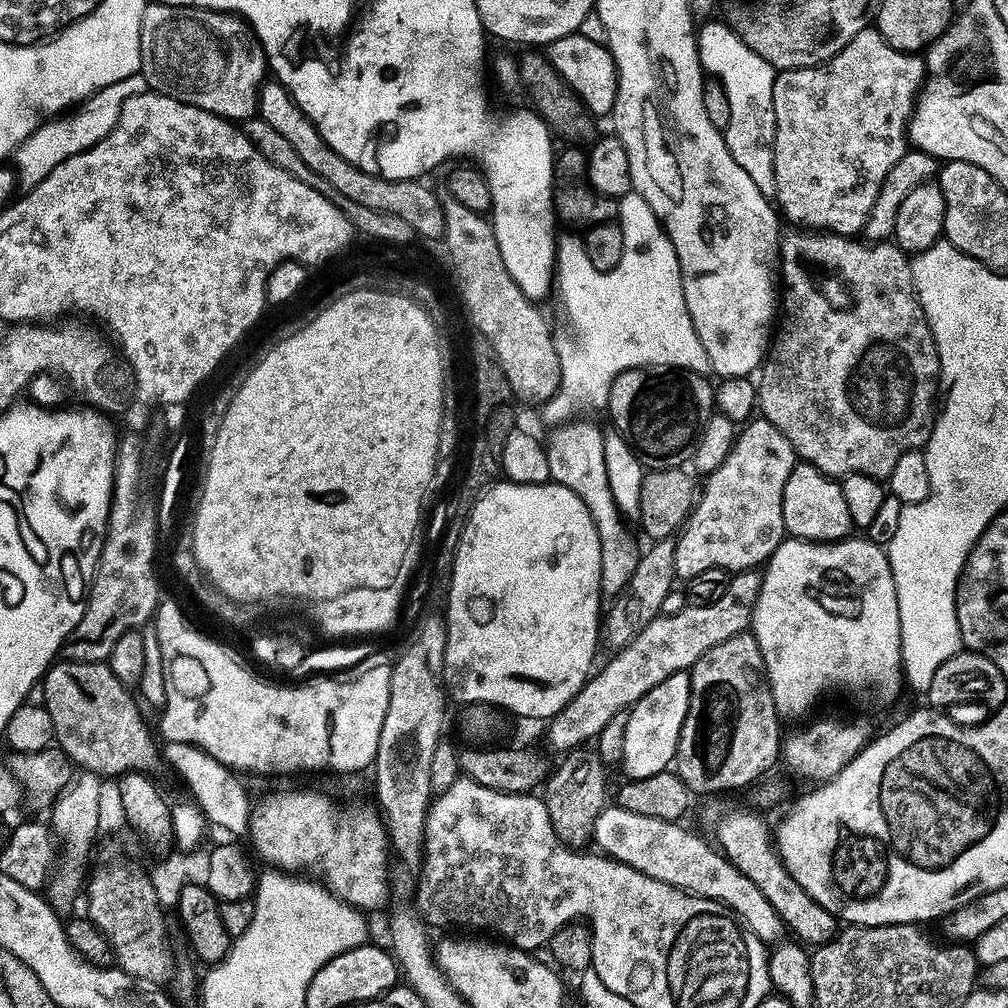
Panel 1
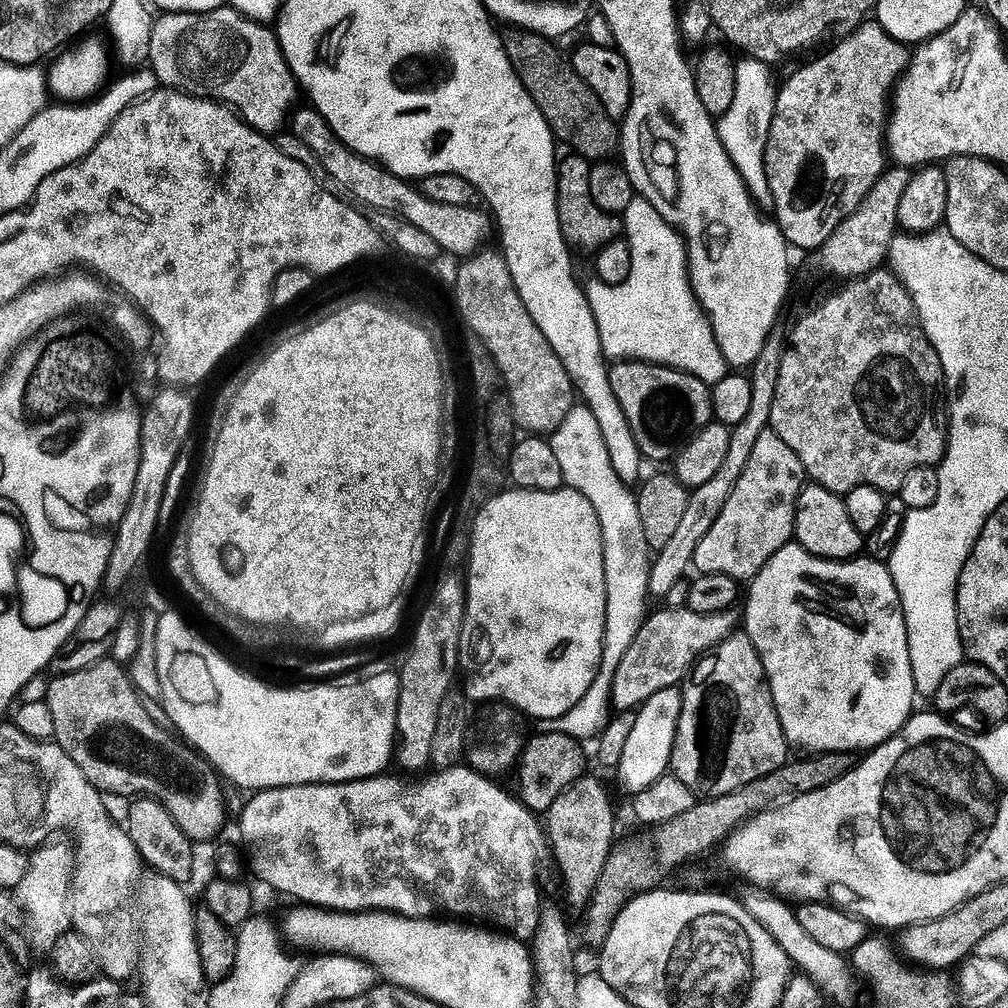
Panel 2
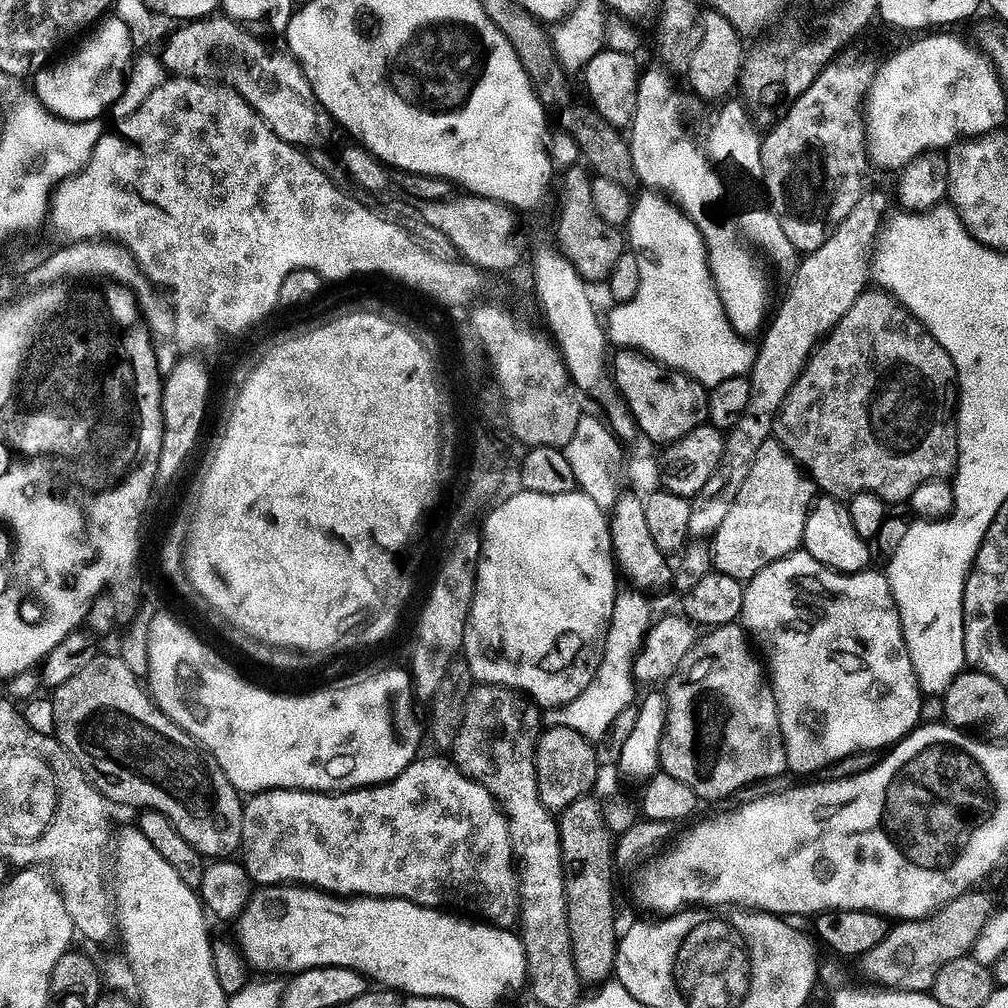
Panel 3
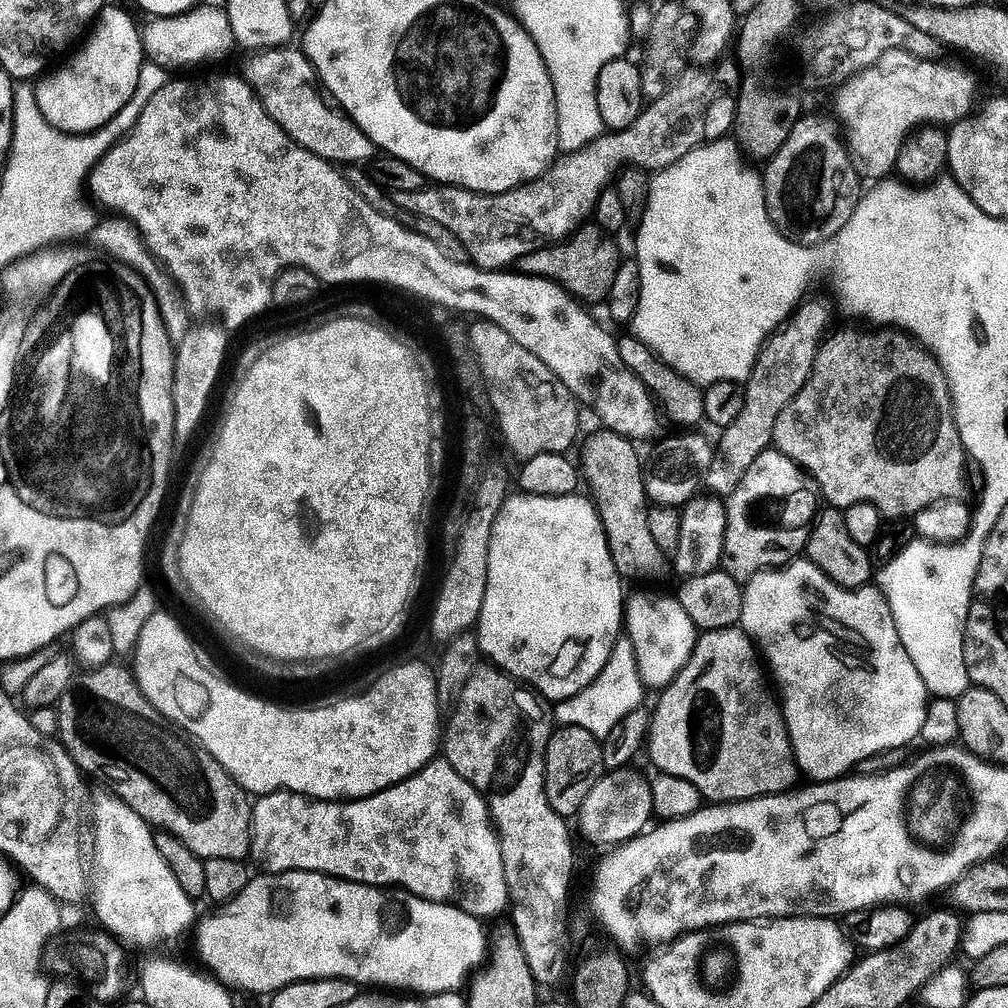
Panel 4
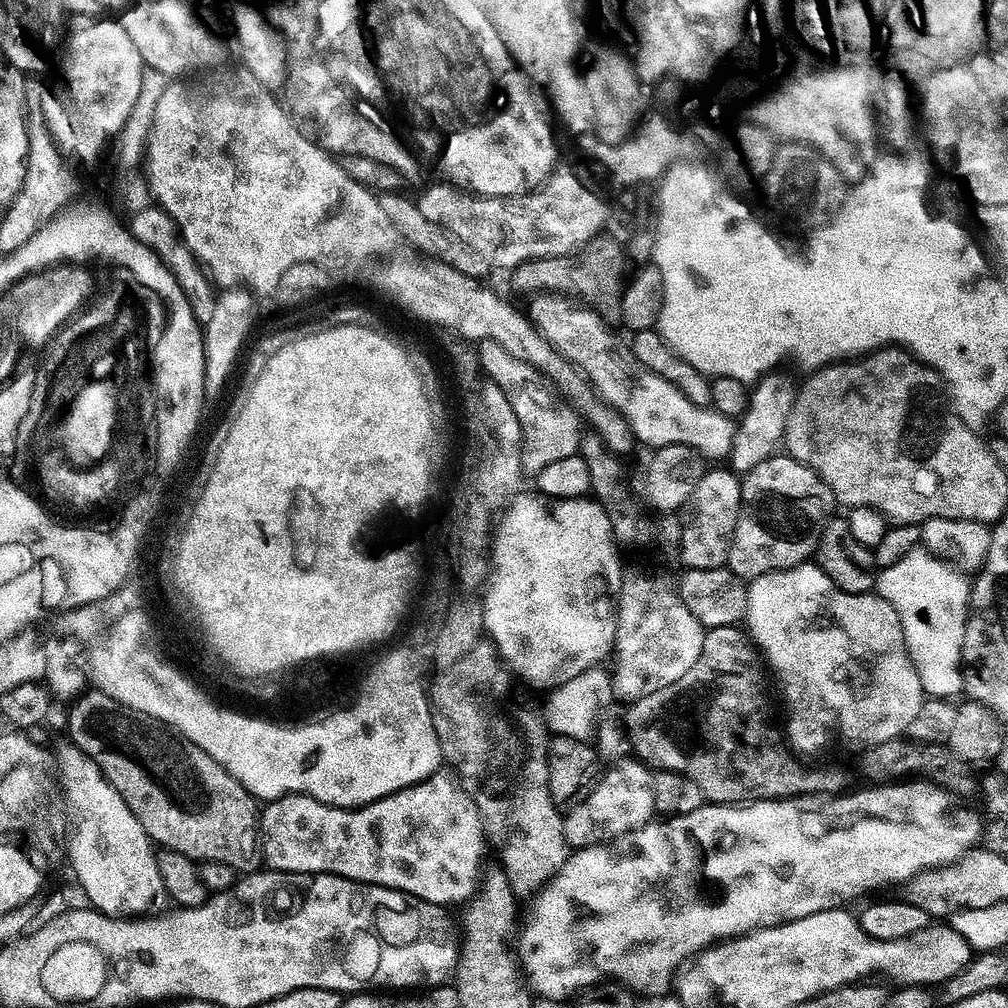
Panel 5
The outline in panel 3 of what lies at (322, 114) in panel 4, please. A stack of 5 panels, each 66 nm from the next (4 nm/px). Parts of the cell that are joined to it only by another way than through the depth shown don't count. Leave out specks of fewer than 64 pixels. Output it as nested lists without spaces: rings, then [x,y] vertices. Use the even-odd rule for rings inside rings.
[[[227,16],[195,20],[177,28],[180,29],[171,36],[162,53],[164,67],[171,75],[232,88],[246,99],[278,138],[290,145],[314,148],[321,143],[322,110],[315,102],[305,71],[290,52],[282,48],[275,50]]]

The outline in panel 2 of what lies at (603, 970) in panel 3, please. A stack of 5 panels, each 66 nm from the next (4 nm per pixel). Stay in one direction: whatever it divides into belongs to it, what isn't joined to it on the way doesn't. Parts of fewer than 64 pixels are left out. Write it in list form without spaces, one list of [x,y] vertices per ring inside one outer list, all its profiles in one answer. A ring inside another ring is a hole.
[[[586,774],[574,782],[546,813],[546,844],[552,847],[552,856],[560,867],[560,876],[568,883],[568,900],[580,910],[587,909],[598,886],[607,859],[614,849],[612,828],[608,819],[612,816],[612,800],[598,777]]]

